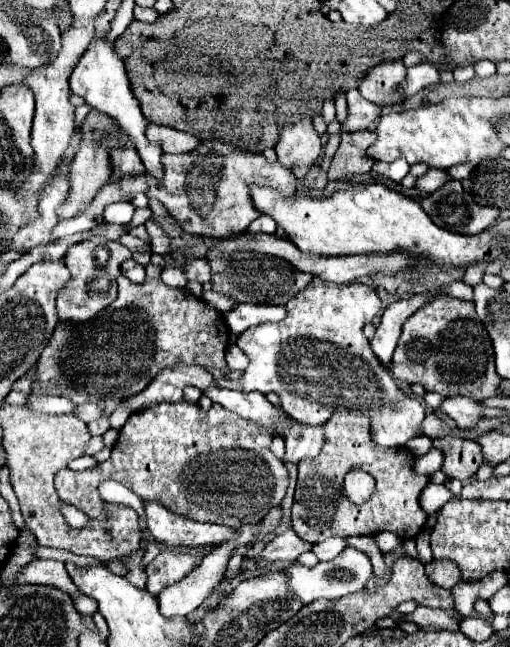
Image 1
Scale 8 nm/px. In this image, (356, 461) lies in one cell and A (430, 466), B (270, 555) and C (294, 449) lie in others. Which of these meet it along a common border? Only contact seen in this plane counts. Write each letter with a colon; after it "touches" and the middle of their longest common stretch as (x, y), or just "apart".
A: touches (416, 472)
B: touches (300, 537)
C: touches (320, 448)

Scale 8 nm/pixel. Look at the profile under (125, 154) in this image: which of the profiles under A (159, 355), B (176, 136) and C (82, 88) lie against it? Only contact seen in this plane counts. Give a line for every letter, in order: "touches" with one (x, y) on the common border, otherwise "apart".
A: apart
B: apart
C: touches (140, 158)

